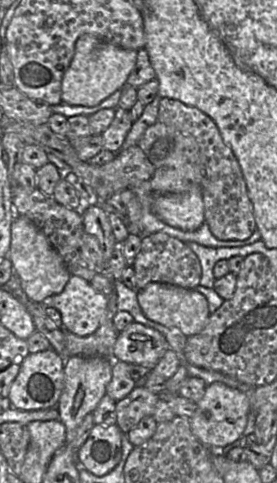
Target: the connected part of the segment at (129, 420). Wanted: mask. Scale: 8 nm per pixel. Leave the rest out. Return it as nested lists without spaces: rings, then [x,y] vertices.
[[[143,385],[136,387],[122,400],[116,402],[116,424],[127,434],[144,417],[152,416],[159,396]]]

